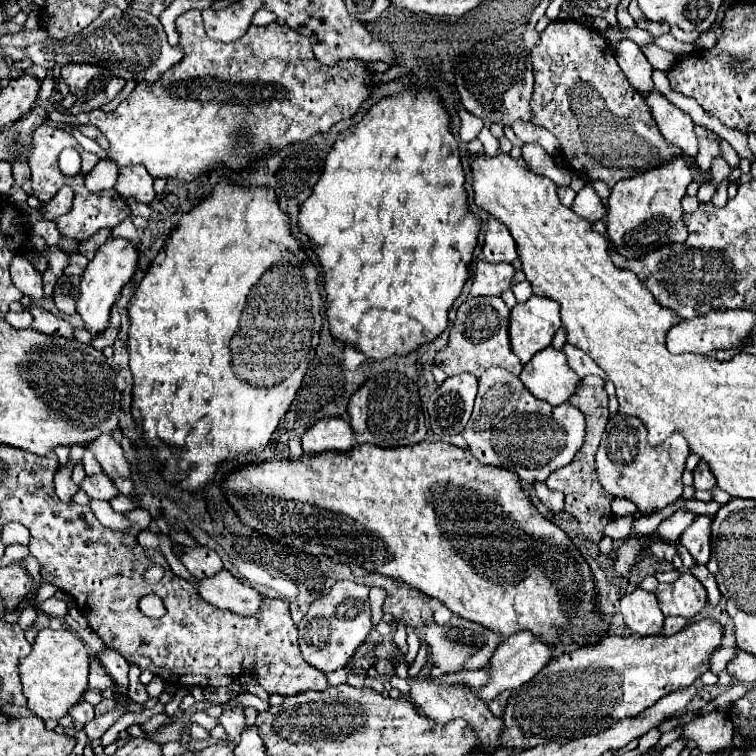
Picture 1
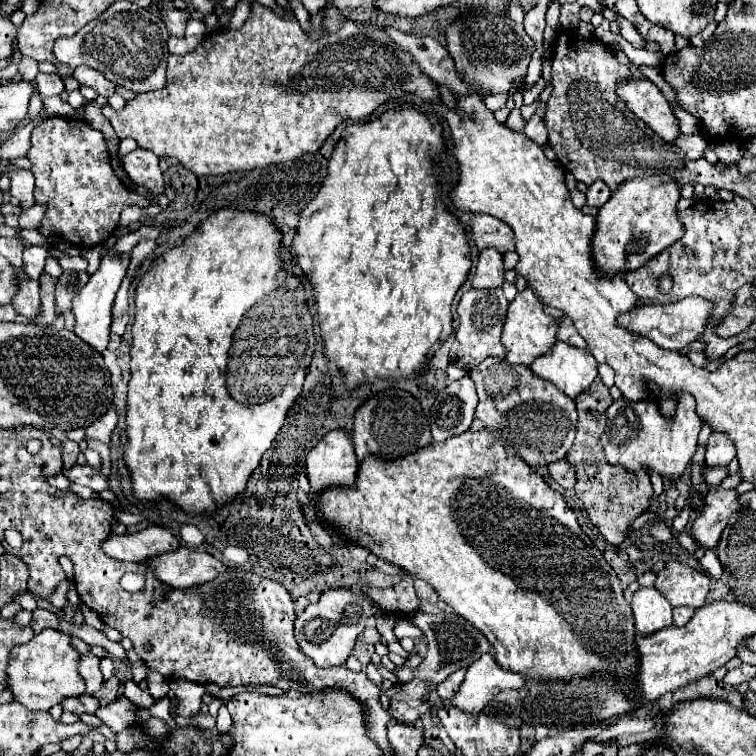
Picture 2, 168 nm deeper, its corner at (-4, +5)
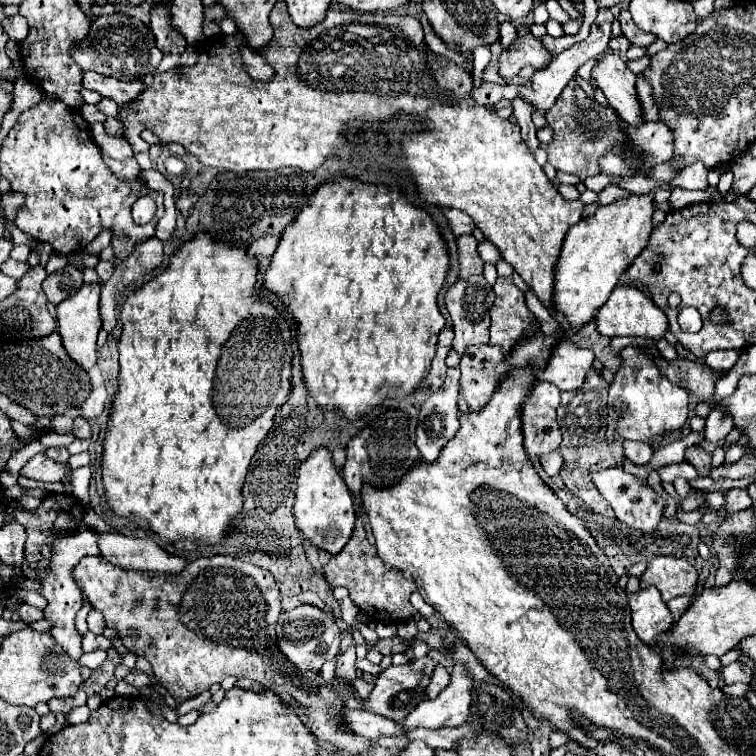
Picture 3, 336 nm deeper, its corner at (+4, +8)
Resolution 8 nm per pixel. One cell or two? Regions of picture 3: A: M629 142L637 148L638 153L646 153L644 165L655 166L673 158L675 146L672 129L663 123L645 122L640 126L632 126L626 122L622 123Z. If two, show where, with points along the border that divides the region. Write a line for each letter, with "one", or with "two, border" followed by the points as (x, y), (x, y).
A: one

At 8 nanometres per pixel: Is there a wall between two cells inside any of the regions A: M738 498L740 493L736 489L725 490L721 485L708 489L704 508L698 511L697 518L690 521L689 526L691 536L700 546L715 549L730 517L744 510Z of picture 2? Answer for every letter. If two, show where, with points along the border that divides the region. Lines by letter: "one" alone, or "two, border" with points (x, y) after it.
A: one

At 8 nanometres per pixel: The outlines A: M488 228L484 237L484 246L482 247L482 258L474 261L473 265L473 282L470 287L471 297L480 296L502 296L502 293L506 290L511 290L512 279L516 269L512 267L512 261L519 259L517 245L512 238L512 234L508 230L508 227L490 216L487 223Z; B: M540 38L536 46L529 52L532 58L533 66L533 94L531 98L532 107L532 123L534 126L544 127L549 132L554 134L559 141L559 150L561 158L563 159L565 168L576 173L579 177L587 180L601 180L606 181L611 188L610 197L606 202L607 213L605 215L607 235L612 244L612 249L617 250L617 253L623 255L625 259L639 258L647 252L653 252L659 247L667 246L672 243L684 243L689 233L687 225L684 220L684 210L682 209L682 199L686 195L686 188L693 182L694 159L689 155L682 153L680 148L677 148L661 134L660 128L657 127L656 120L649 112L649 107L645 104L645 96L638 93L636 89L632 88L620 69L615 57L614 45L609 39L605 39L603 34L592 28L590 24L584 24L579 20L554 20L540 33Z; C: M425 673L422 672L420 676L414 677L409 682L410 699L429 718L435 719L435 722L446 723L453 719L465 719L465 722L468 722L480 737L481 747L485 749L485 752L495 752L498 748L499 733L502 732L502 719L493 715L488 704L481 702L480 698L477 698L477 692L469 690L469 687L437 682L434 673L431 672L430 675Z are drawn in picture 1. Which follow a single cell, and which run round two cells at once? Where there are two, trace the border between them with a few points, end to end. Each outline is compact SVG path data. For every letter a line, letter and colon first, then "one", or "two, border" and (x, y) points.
A: two, border (482, 259), (489, 262), (507, 262), (510, 264)
B: two, border (691, 167), (681, 156), (674, 157), (662, 164), (622, 178), (611, 188)
C: one

